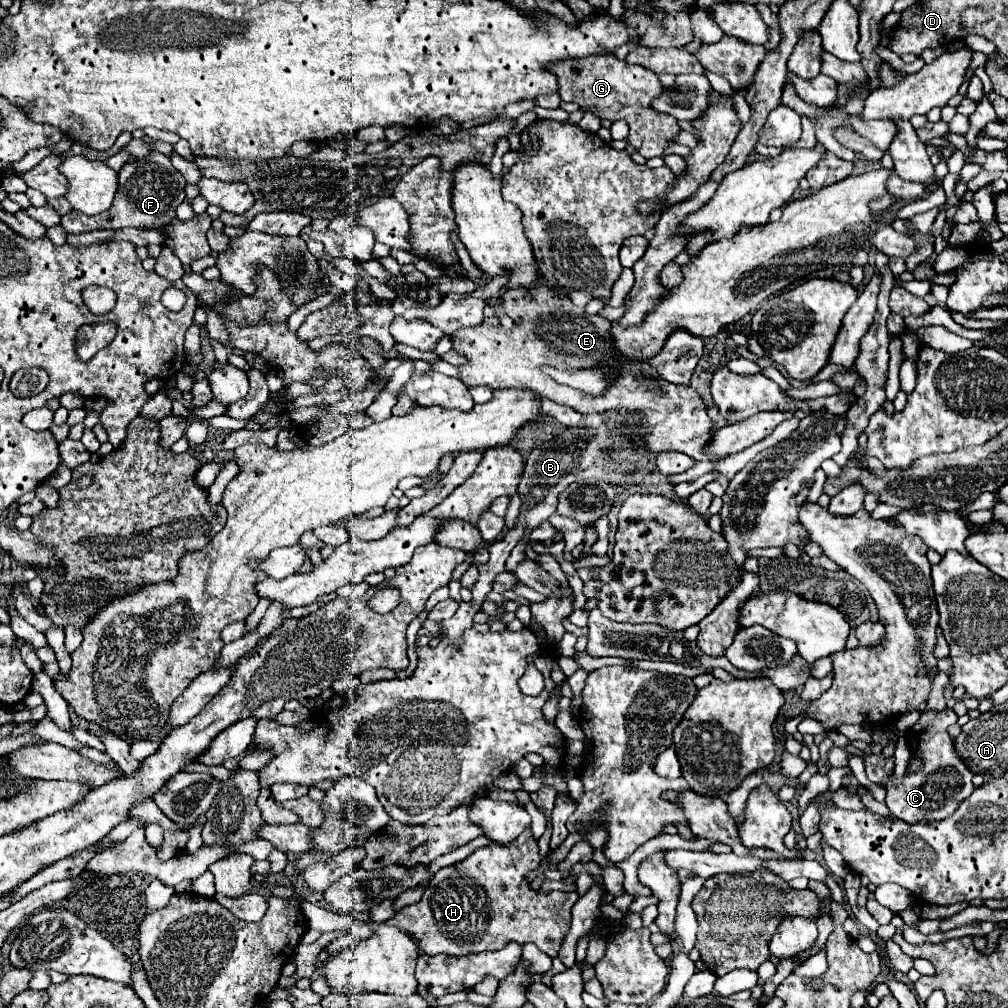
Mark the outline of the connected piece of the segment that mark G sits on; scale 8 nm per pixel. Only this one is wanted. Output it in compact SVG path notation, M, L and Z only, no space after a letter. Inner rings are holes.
M612 55L586 57L578 61L558 61L552 63L548 69L560 81L558 93L562 101L574 101L584 111L596 113L598 117L606 117L610 121L624 119L630 125L628 143L634 145L642 157L646 159L662 157L664 149L676 143L674 139L682 131L678 121L672 119L670 115L660 115L658 111L652 111L652 99L664 93L664 85L660 83L656 73L640 65L630 65L626 61L620 61Z

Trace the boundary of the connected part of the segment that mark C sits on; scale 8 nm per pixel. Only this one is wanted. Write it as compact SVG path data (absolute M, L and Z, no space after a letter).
M944 709L940 713L936 711L928 711L920 717L920 721L908 731L908 743L910 743L910 749L912 749L912 755L914 757L920 757L924 761L924 769L916 775L904 775L904 779L896 779L894 777L894 759L886 759L882 755L866 755L862 751L862 757L864 757L864 765L866 765L866 775L872 783L882 783L886 787L886 805L890 809L890 813L900 819L900 821L906 821L906 823L922 823L922 821L940 821L940 819L946 819L948 815L952 815L958 805L974 791L974 785L972 785L972 773L970 769L962 763L962 759L958 759L958 755L954 753L954 747L952 747L952 737L948 735L948 727L952 723L956 723L958 715L952 711L952 709Z

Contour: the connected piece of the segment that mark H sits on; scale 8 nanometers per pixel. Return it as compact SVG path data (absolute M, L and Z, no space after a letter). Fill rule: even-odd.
M524 831L508 845L488 845L468 859L440 869L422 899L386 921L418 939L420 951L428 955L472 955L496 951L506 941L523 945L536 943L550 957L558 955L560 943L570 931L570 909L578 901L578 891L532 889L528 873L540 867L538 843L532 831ZM472 891L472 899L468 895Z

